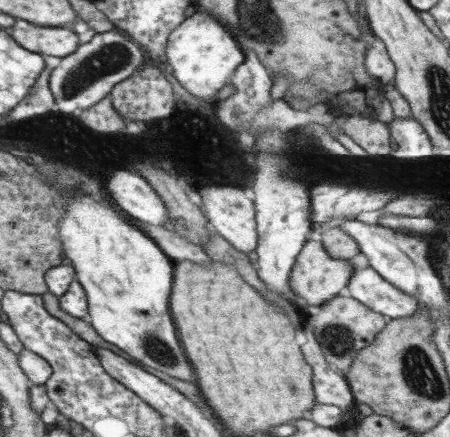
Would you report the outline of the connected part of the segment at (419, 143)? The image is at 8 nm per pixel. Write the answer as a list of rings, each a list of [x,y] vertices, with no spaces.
[[[410,116],[392,119],[386,126],[392,141],[389,157],[410,160],[427,158],[434,154],[432,141],[428,141],[428,133],[424,133],[420,123]]]

